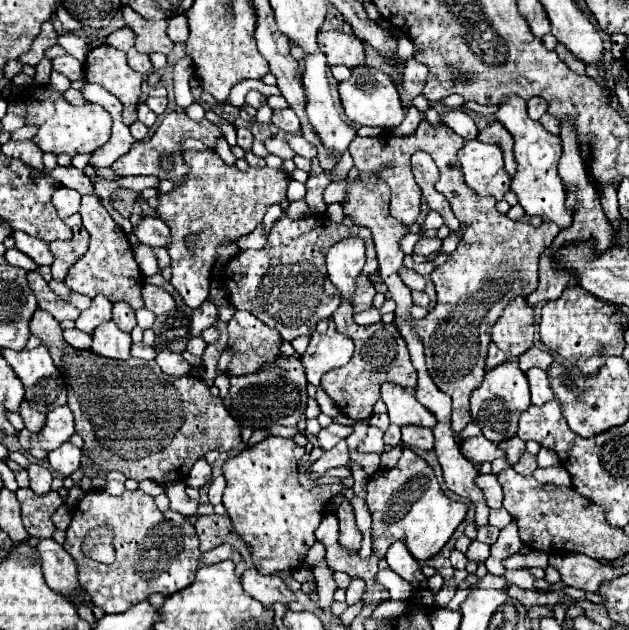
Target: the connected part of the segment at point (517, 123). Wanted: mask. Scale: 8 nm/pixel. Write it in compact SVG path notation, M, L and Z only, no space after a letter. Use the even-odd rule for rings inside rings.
M512 96L512 98L508 98L508 102L500 104L500 108L494 116L514 136L516 174L512 176L512 192L516 192L520 206L526 210L528 216L540 216L542 220L556 222L558 228L568 228L572 224L572 216L564 206L566 188L556 170L560 154L562 154L560 136L546 132L540 122L530 120L526 114L526 102L516 96Z

